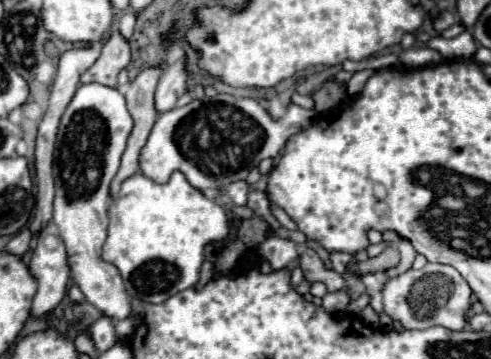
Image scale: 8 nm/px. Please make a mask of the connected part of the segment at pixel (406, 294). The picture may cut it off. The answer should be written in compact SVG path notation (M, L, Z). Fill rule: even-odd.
M427 264L423 270L407 270L405 274L391 278L383 288L383 306L405 330L427 330L431 326L463 330L465 312L471 306L471 288L453 266Z

